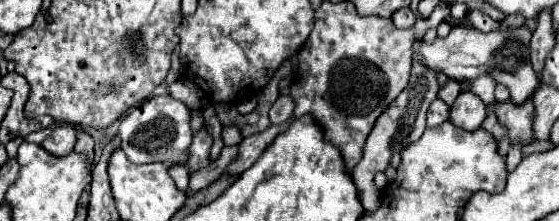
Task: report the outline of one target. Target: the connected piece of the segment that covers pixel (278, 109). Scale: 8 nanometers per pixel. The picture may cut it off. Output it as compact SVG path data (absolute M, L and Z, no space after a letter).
M280 95L278 101L276 101L276 103L272 105L272 109L270 109L270 121L272 121L274 125L280 125L280 123L284 123L286 119L292 117L292 111L294 111L294 101L292 101L292 97L290 97L290 95Z

